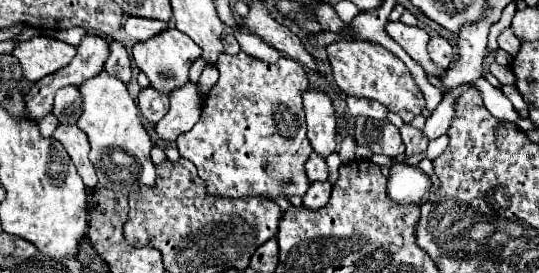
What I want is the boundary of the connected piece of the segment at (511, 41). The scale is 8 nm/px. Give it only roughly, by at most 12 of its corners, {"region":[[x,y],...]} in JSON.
{"region":[[507,29],[499,35],[499,49],[517,57],[521,41]]}

